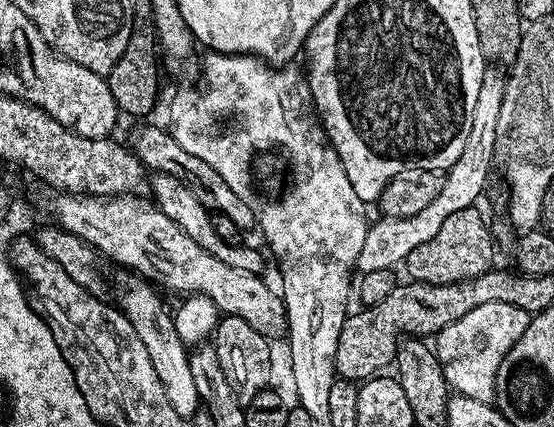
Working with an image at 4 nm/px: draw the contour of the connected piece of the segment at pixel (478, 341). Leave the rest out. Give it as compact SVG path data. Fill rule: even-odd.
M484 303L437 332L437 359L450 388L456 394L492 404L497 394L499 365L503 365L503 359L507 357L511 345L515 345L515 341L523 337L530 318L530 312L510 303Z

